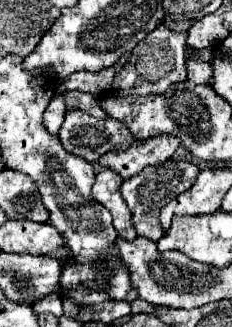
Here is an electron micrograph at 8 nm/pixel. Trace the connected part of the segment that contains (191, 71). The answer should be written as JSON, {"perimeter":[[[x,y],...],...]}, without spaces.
{"perimeter":[[[187,48],[187,80],[195,84],[209,84],[211,80],[211,64],[205,60],[199,60],[197,50]]]}

